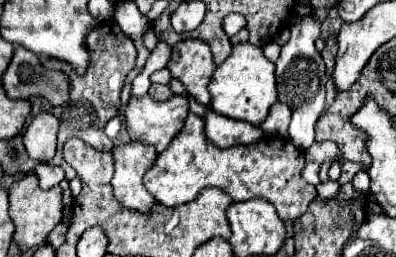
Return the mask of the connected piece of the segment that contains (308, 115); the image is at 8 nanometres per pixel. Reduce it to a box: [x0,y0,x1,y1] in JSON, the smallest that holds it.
[277,17,325,151]

